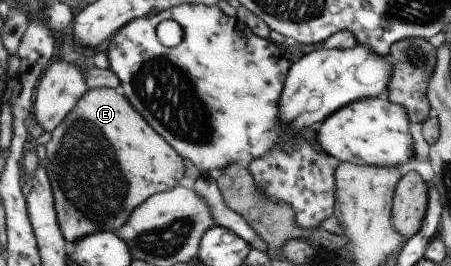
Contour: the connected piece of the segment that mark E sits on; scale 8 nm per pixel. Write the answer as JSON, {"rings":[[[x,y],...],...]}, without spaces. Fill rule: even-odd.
{"rings":[[[113,88],[85,90],[63,121],[50,131],[49,141],[44,147],[43,163],[54,199],[57,223],[67,245],[95,232],[114,233],[125,223],[127,213],[141,205],[141,201],[174,188],[183,177],[182,157],[147,125],[125,96],[116,93]]]}

